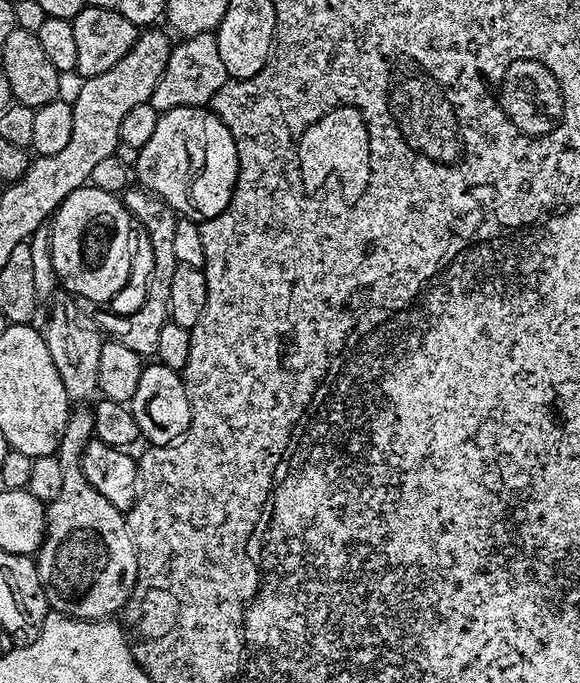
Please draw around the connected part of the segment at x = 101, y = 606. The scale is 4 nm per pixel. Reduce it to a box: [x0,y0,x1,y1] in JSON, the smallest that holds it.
[34,408,136,620]

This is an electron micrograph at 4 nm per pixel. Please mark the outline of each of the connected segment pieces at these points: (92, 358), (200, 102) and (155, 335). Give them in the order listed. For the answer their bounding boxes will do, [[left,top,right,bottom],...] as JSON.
[[44,295,104,402],[149,32,230,112],[112,186,178,358]]

